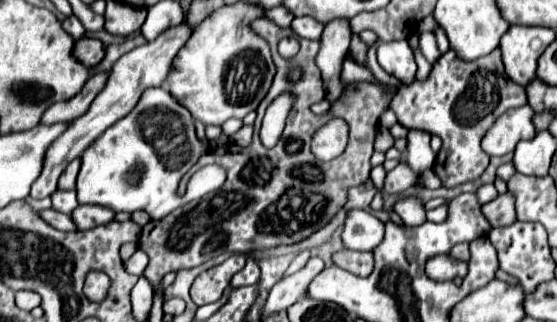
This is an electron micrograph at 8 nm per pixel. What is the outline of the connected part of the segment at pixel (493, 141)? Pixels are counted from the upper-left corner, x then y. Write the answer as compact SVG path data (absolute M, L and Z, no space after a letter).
M530 106L508 110L494 122L494 126L490 126L486 136L482 138L482 148L490 156L504 156L508 152L514 152L520 140L530 140L536 136L532 116L534 110L530 110Z

